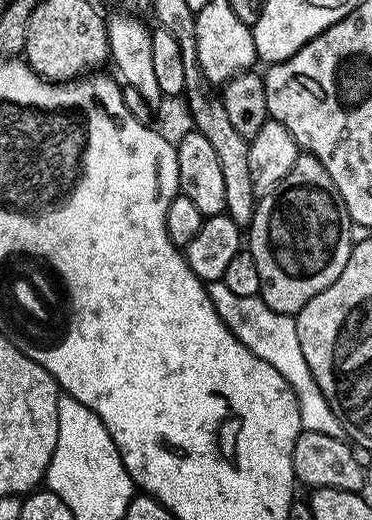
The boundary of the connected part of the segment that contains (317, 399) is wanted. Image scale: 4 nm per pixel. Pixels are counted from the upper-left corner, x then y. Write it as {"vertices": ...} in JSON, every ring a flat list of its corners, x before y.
{"vertices":[[222,282,209,284,210,300,220,313,224,325,236,339,239,339,243,348,250,351,267,368,276,370,284,381,294,390,298,397,298,408,300,409,300,421,307,431,316,433,328,433,328,437,346,439,346,430,336,421,336,413,328,405,324,393,320,393,320,385,316,385,316,377,312,377,312,369,308,369,308,361,304,361,304,353,300,350,300,337,296,333,296,318,293,315,276,313,268,309,266,302,258,295,252,297,236,297,232,289]]}

